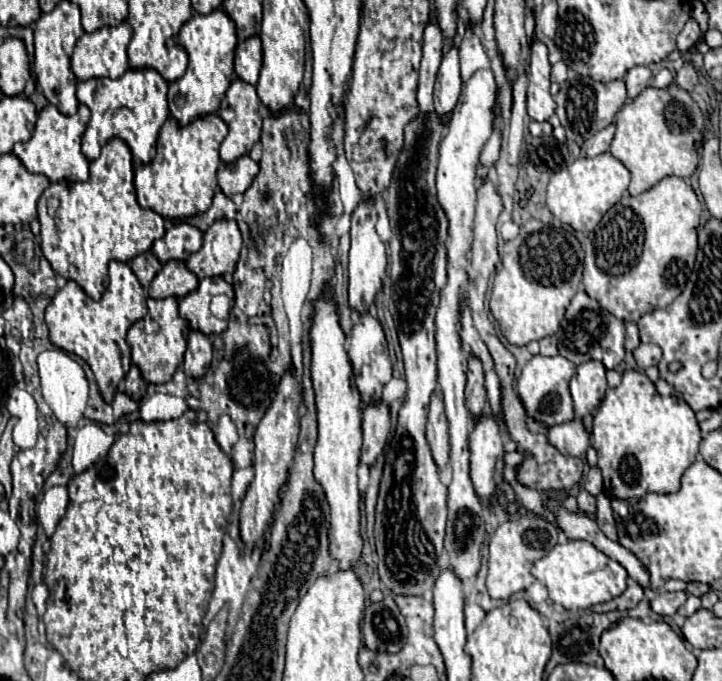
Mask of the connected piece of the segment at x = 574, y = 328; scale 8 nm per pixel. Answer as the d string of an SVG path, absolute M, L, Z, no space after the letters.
M583 290L571 298L571 304L565 312L565 318L561 320L561 328L557 332L557 338L559 338L559 354L565 356L567 360L571 360L575 366L589 362L589 360L599 360L605 364L607 370L613 370L623 362L623 356L625 356L623 320L619 320L611 312L603 310L599 306L599 302L589 298Z

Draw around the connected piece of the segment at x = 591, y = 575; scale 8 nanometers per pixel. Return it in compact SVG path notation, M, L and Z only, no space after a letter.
M569 540L567 544L557 544L547 556L533 564L531 574L547 588L549 598L565 610L591 608L595 604L617 598L619 594L623 594L627 582L627 570L617 560L611 560L593 544L583 540Z

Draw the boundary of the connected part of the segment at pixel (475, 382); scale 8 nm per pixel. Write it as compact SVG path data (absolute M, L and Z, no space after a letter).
M469 356L469 370L467 370L467 388L465 388L465 402L469 412L477 418L487 408L487 392L485 392L485 374L483 364L477 356Z

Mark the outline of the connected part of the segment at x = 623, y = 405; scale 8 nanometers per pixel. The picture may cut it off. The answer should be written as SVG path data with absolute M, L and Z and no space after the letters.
M627 370L623 382L617 388L607 390L595 418L593 418L593 448L599 456L599 468L603 472L605 494L619 500L643 498L651 492L673 494L681 488L683 472L695 462L701 442L699 422L687 402L677 402L673 396L659 396L653 382L643 372Z

